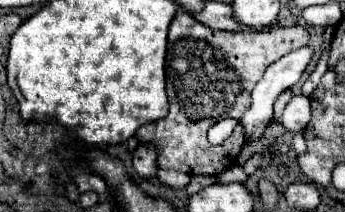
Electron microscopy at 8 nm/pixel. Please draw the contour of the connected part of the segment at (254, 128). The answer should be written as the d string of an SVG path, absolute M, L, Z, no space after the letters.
M302 46L268 66L264 78L252 90L252 106L242 116L242 124L246 128L248 140L258 140L264 134L274 114L272 104L276 96L300 80L312 56L314 50L310 46Z

